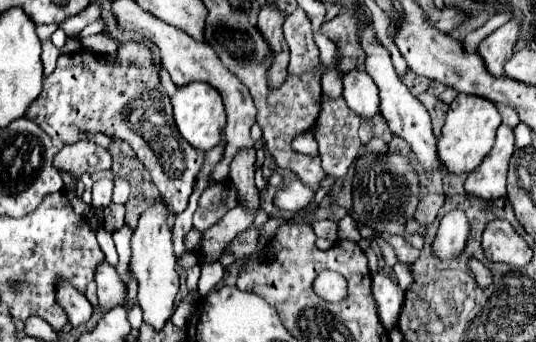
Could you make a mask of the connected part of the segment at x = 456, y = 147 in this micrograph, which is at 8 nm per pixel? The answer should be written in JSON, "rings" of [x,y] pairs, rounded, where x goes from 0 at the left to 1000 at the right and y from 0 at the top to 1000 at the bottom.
{"rings":[[[853,278],[849,295],[838,307],[834,354],[826,365],[826,389],[815,406],[815,459],[823,477],[823,494],[830,494],[841,512],[864,512],[879,506],[894,477],[905,465],[905,453],[916,442],[924,412],[924,383],[935,365],[935,336],[924,313],[924,301],[886,284],[886,278]]]}

